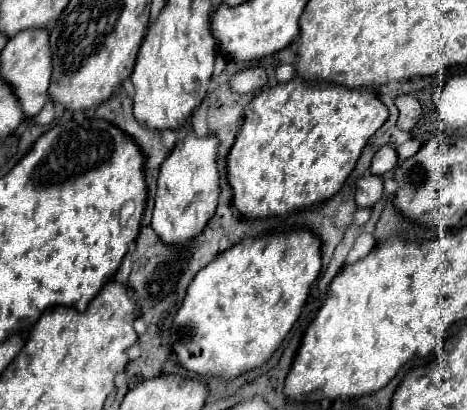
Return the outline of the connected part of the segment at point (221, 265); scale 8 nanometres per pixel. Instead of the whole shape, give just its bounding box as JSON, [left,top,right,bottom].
[169,229,321,381]

